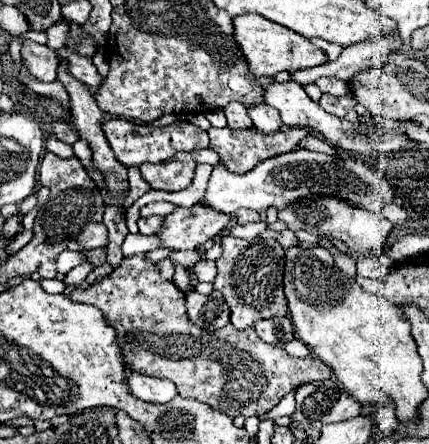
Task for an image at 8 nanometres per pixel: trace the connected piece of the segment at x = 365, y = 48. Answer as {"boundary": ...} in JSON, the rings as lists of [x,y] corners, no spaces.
{"boundary":[[[369,38],[365,42],[353,44],[343,48],[341,56],[335,62],[327,62],[323,66],[297,70],[291,74],[293,82],[299,82],[301,86],[313,84],[319,76],[335,76],[345,82],[349,82],[357,72],[363,72],[367,68],[381,68],[387,64],[387,54],[393,40],[387,38]]]}

